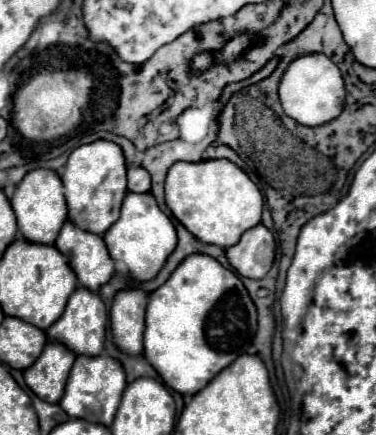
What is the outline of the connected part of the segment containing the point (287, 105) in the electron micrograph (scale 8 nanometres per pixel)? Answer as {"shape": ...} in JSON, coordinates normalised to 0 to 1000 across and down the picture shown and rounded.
{"shape":[[[840,122],[777,140],[745,186],[745,237],[755,260],[809,292],[846,292],[894,274],[915,251],[915,223],[920,209],[904,159],[888,140]]]}

